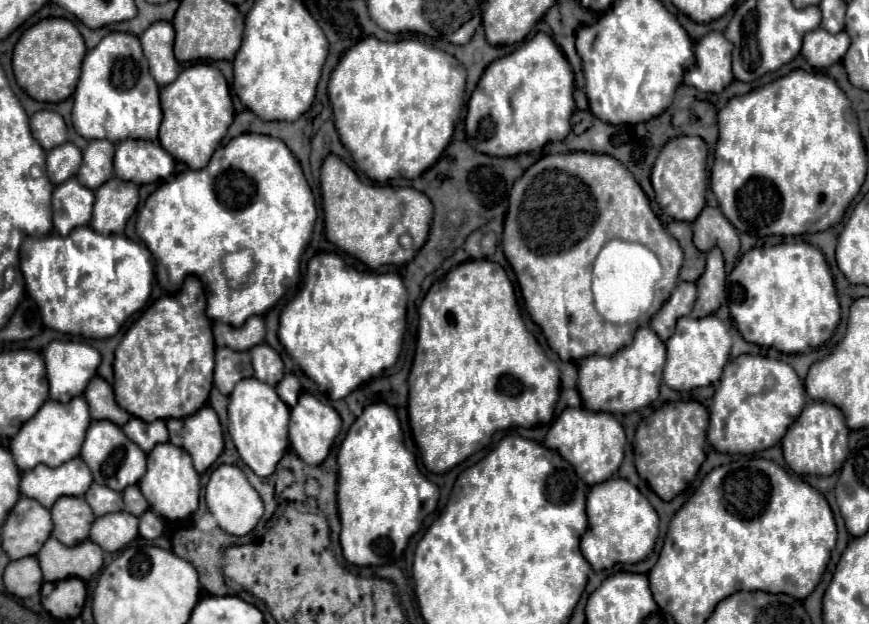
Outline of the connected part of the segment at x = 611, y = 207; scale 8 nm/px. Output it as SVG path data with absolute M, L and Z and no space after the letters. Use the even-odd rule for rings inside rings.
M590 152L552 154L532 164L514 182L504 222L502 248L508 262L514 268L524 298L524 306L530 318L542 328L542 332L548 338L548 344L558 352L562 360L576 362L592 354L612 356L614 352L632 342L634 332L638 328L638 324L610 326L608 322L602 322L602 318L598 318L598 312L594 310L594 300L590 294L590 266L598 256L598 250L610 238L630 238L634 242L650 246L650 250L658 254L664 268L664 278L662 282L658 282L656 300L666 300L678 282L678 272L682 268L682 248L678 246L678 240L674 236L666 234L664 226L652 212L650 202L642 192L640 184L634 180L632 172L626 166L622 166L616 158L608 154L590 154ZM670 250L672 250L672 278L674 278L672 284L670 284Z

